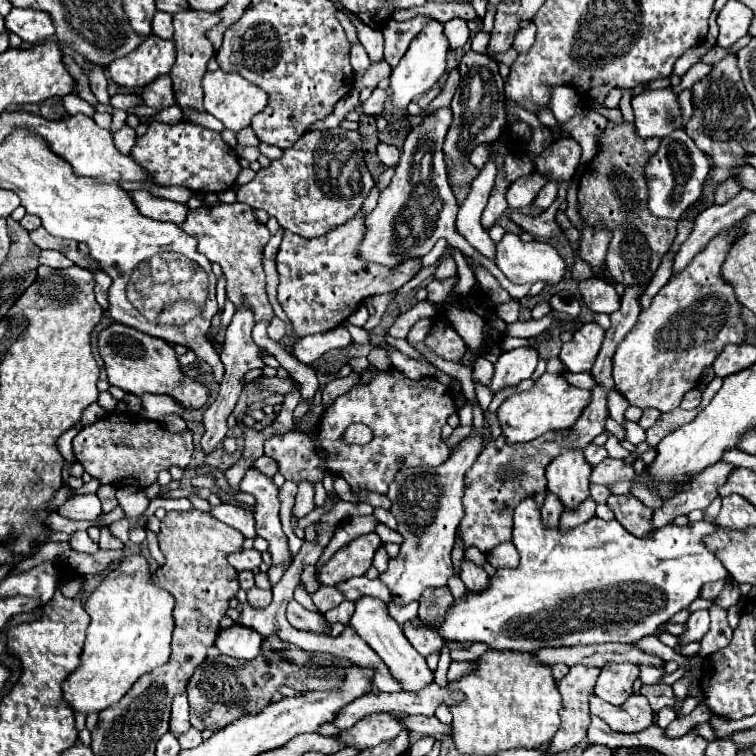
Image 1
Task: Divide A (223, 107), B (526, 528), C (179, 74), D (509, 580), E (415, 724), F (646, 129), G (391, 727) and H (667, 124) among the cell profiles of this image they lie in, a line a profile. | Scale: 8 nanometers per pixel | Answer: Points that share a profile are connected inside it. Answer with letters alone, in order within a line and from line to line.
A
B D
C
E
F H
G

